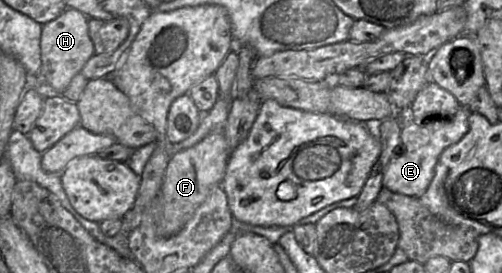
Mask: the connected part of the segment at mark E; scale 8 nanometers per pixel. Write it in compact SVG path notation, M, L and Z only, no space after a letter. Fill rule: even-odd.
M461 106L452 119L438 120L433 123L427 122L417 125L414 121L403 125L400 143L393 152L382 185L388 190L407 196L420 198L431 183L435 166L443 150L458 142L468 131L468 118L471 111L467 106Z

